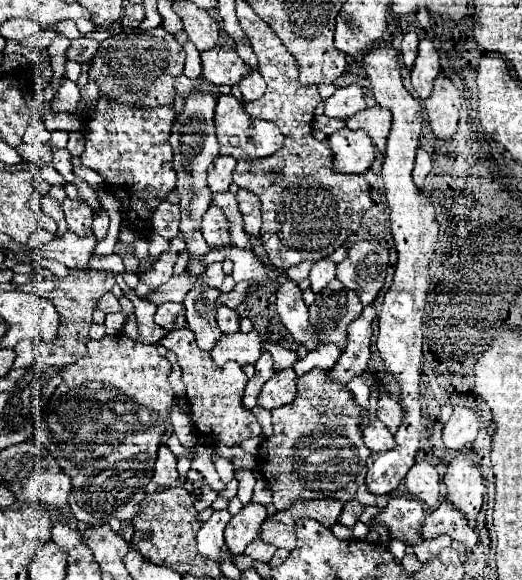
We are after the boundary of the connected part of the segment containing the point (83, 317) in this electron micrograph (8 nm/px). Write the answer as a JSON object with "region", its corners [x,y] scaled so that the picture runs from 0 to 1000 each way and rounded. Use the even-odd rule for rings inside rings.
{"region":[[[134,464],[134,471],[119,481],[115,478],[71,481],[34,491],[33,500],[36,502],[65,505],[100,519],[100,526],[107,529],[107,536],[115,543],[115,564],[107,574],[107,588],[100,591],[100,598],[92,598],[92,602],[100,602],[100,609],[88,612],[96,626],[103,626],[111,633],[126,633],[126,629],[138,629],[142,622],[149,622],[157,616],[157,609],[165,609],[165,588],[169,588],[169,567],[176,560],[176,540],[188,526],[188,516],[199,505],[207,505],[218,491],[222,491],[222,481],[215,471],[180,467],[180,464]]]}

